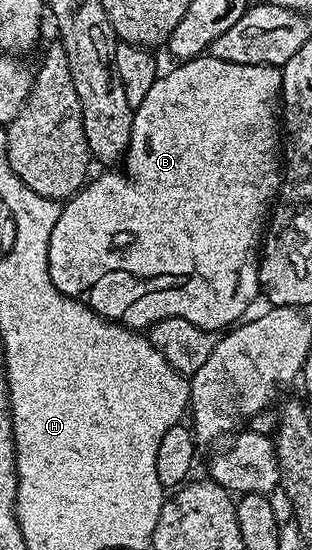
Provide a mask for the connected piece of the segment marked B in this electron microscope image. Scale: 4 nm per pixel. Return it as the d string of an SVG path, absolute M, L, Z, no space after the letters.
M205 53L197 58L181 62L176 65L173 71L161 74L154 81L154 85L150 85L150 93L146 93L146 98L142 100L142 105L138 105L132 112L132 132L130 133L130 141L128 142L128 150L124 152L122 160L122 168L124 171L116 171L120 169L104 169L96 180L93 178L91 182L80 188L77 195L72 196L61 206L60 216L54 225L54 233L50 233L50 249L48 250L48 272L52 278L52 284L61 291L66 297L76 299L79 303L84 303L93 311L97 311L103 319L111 319L112 322L121 324L129 329L148 329L153 323L169 319L170 317L182 317L186 321L190 321L194 325L198 325L207 331L219 332L221 329L228 329L233 326L241 318L240 314L255 301L256 295L261 294L260 289L260 269L258 266L258 252L262 247L262 236L266 231L266 224L270 219L270 212L273 210L274 204L278 198L280 184L282 182L282 92L284 89L284 76L281 68L267 67L266 65L234 65L226 61L218 61L210 53Z

